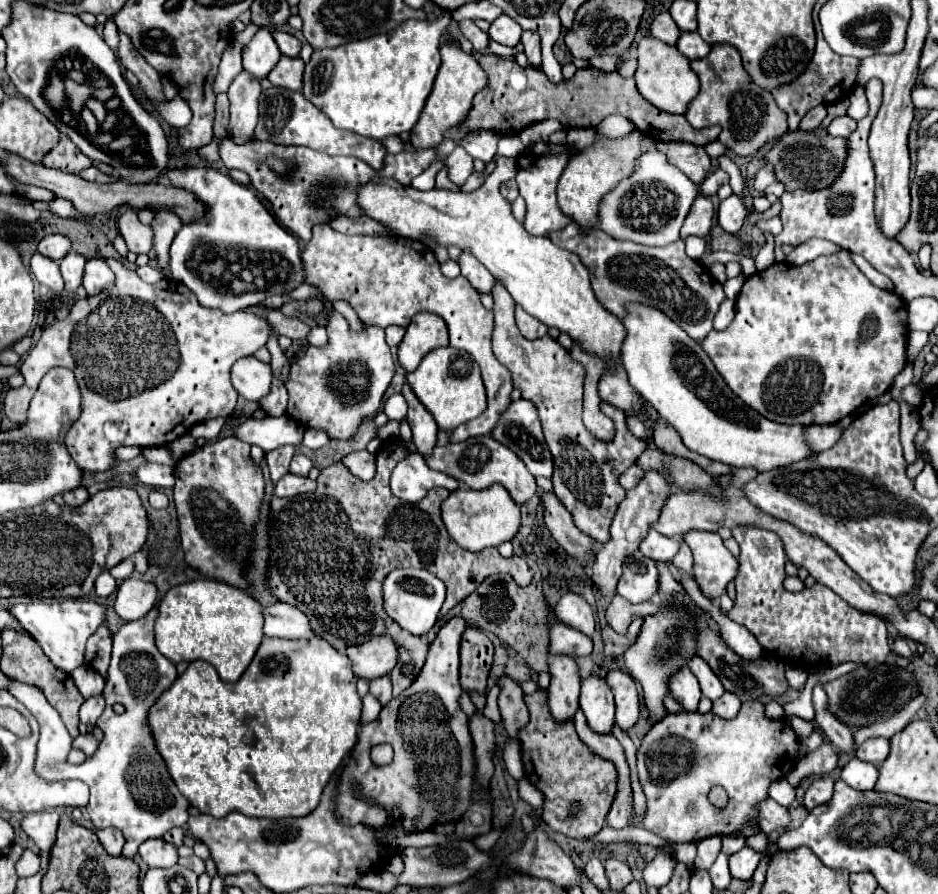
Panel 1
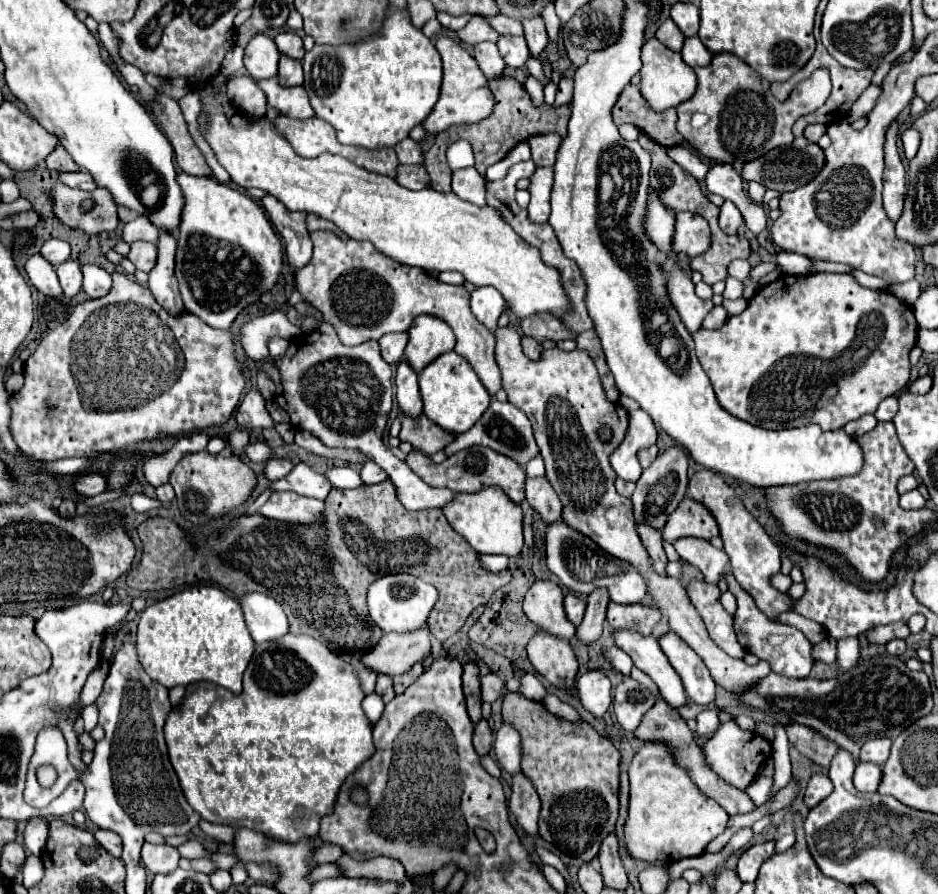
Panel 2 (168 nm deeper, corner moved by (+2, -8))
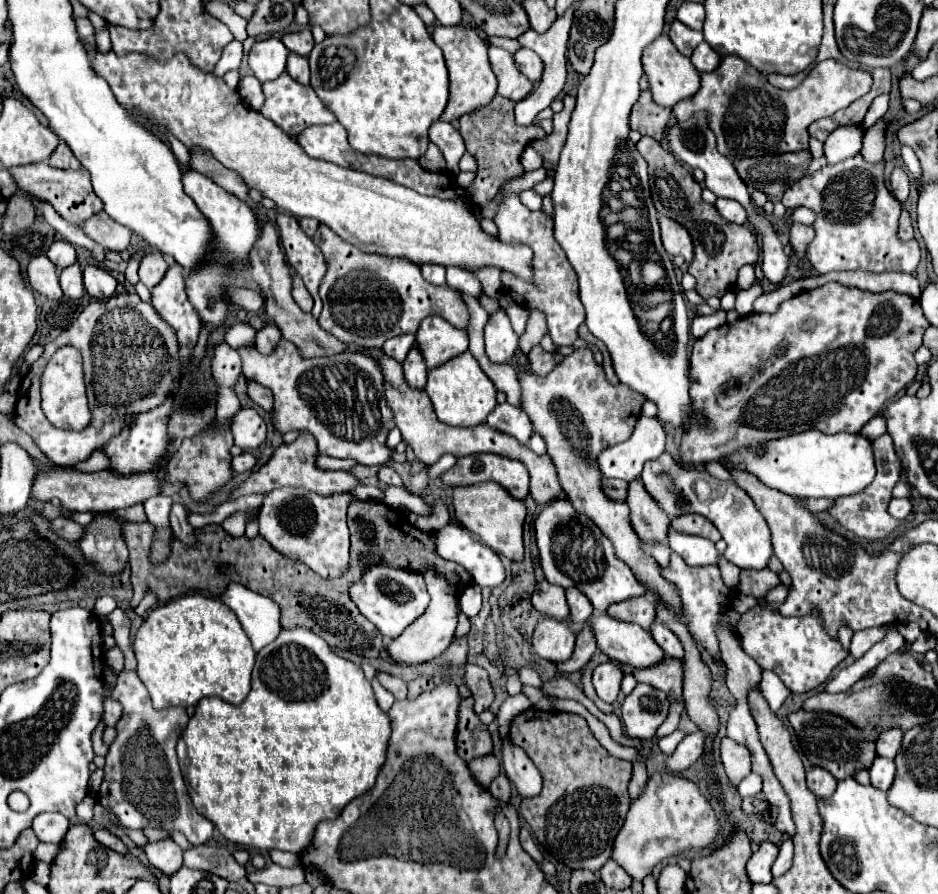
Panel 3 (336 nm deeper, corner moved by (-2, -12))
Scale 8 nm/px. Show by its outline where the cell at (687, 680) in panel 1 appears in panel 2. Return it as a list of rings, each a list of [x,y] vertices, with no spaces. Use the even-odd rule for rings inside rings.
[[[616,632],[616,646],[628,652],[642,672],[646,672],[654,684],[658,686],[662,698],[672,704],[672,708],[680,710],[688,704],[688,696],[684,692],[684,684],[676,670],[668,664],[668,658],[660,650],[658,642],[652,636],[642,636],[638,632]]]

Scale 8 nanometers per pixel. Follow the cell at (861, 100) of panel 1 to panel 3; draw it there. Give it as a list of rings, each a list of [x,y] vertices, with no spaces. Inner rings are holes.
[[[838,126],[824,142],[824,156],[828,164],[838,164],[844,158],[852,158],[862,148],[860,126]]]

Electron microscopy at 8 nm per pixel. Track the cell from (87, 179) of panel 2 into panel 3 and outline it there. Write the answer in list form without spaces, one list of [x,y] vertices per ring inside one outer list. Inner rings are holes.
[[[40,162],[40,164],[26,164],[26,166],[10,168],[10,176],[18,190],[26,192],[38,202],[50,204],[64,220],[72,222],[78,228],[82,228],[90,216],[94,216],[96,212],[102,212],[104,208],[102,200],[94,194],[92,184],[90,184],[90,174],[84,168],[82,170],[60,170],[60,168],[52,168],[46,162]]]

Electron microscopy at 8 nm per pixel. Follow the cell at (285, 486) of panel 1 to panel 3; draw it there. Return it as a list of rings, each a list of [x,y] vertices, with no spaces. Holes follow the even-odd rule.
[[[276,488],[266,494],[260,506],[260,536],[264,536],[278,552],[294,562],[306,564],[322,578],[338,578],[348,570],[350,532],[346,510],[352,500],[350,494],[320,496],[306,488]]]

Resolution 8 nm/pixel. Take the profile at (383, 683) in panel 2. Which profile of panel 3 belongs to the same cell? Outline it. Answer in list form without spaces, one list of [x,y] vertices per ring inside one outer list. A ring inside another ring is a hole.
[[[378,672],[378,680],[388,692],[392,692],[396,696],[396,700],[404,700],[406,698],[408,690],[406,690],[406,682],[404,680],[400,680],[396,676],[390,676],[390,674],[384,674],[384,672]]]

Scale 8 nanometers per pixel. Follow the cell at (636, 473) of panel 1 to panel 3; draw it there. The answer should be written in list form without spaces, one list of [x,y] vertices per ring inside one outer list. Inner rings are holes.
[[[602,478],[602,490],[610,500],[624,502],[628,494],[628,482],[624,480],[612,480],[612,478]]]

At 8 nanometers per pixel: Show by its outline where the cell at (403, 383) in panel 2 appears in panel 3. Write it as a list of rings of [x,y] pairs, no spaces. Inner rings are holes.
[[[414,344],[414,348],[408,352],[408,356],[406,356],[406,360],[402,362],[402,366],[404,366],[404,376],[406,376],[408,384],[410,384],[412,388],[424,388],[428,368],[426,368],[424,358],[422,358],[422,354],[420,354],[420,348],[418,348],[416,344]]]

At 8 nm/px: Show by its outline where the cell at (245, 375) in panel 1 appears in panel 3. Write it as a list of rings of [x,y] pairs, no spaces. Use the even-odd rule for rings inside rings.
[[[240,408],[232,420],[234,444],[242,450],[254,450],[266,440],[266,424],[254,408]]]

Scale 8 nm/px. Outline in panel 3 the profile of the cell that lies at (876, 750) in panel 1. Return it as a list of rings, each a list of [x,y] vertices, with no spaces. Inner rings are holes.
[[[890,728],[888,732],[882,732],[880,738],[878,738],[878,742],[876,742],[878,756],[894,758],[898,754],[898,750],[900,750],[902,736],[904,736],[904,732],[900,732],[900,728]]]

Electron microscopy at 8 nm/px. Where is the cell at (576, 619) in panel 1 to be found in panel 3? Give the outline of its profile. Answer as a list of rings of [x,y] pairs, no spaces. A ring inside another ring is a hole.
[[[568,588],[566,600],[570,606],[570,620],[572,622],[586,622],[592,616],[592,612],[594,612],[592,602],[578,588]]]

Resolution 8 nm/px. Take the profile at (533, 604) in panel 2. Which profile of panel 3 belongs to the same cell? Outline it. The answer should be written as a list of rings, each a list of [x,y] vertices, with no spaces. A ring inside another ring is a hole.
[[[546,580],[536,586],[536,590],[532,594],[532,606],[538,612],[542,612],[554,620],[566,620],[570,614],[566,598],[564,598],[564,590]]]

